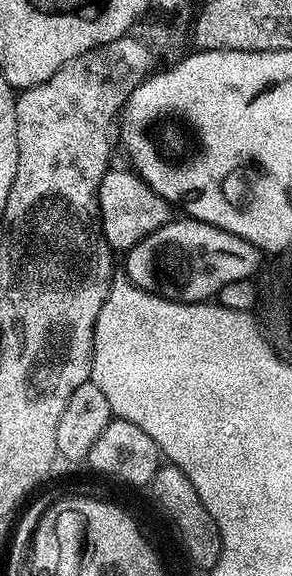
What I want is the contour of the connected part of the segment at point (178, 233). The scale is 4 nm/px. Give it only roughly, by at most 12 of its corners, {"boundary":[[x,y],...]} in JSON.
{"boundary":[[173,219],[126,250],[125,276],[170,301],[207,303],[251,279],[261,251]]}

